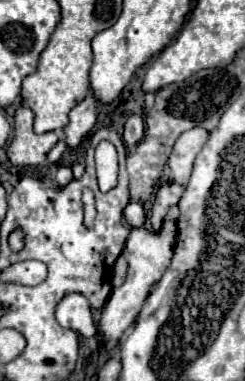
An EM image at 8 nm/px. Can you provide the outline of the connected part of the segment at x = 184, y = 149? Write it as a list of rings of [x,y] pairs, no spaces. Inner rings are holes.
[[[203,128],[187,130],[177,138],[173,152],[169,156],[169,168],[173,174],[173,182],[177,182],[179,186],[187,186],[187,182],[191,178],[195,156],[201,152],[207,138],[209,138],[209,132]]]

